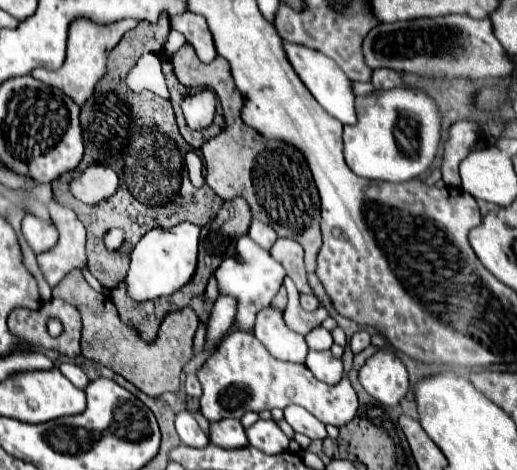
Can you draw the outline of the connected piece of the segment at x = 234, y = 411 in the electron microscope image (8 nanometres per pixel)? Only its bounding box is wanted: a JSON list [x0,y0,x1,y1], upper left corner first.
[197,331,357,427]

